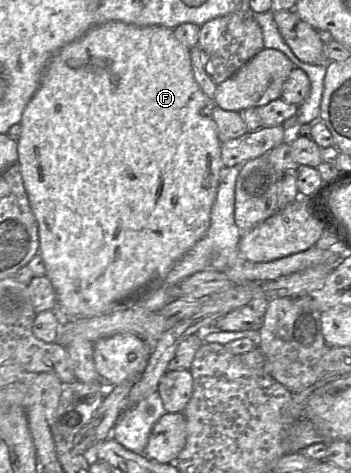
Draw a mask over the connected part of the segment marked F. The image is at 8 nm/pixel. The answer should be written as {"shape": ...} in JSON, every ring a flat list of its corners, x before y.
{"shape":[[107,22,92,27,83,36,66,44,51,57,42,75,38,90,29,101,22,114,20,121,22,132,17,140,17,163,21,170,30,207,38,225,39,255,43,258,45,264,45,276,50,280,56,292,58,307,63,309,64,313,70,317,69,319,89,319,103,315,117,308,124,308,126,305,136,300,141,300,143,302,164,284,164,279,174,264,205,236,210,227,211,210,215,203,220,183,220,171,223,167,226,167,222,161,222,143,218,138,216,123,212,118,212,108,213,100,203,93,194,78,191,66,190,49,177,40,173,29,170,28,162,26,138,27,123,22]]}

